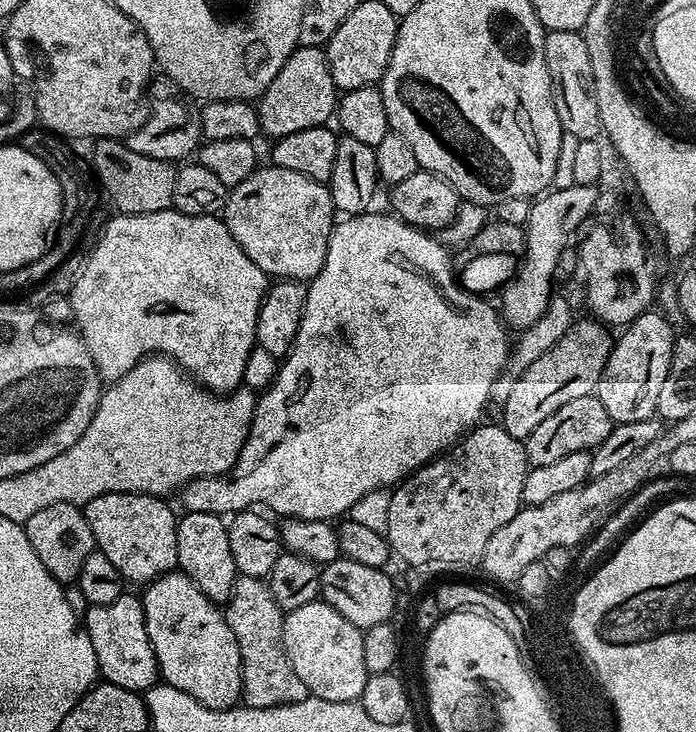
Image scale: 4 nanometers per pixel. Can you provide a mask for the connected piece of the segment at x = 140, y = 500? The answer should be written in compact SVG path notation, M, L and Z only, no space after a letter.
M107 492L83 505L84 516L90 522L90 530L96 539L96 548L110 558L118 574L129 585L147 586L151 580L165 576L177 567L178 538L176 537L177 513L172 513L167 499L145 496L142 492Z

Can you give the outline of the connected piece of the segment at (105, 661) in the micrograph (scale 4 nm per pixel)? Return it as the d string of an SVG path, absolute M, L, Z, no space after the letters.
M125 594L106 606L91 606L82 623L90 634L90 646L94 646L97 673L107 683L141 694L158 683L160 667L154 658L154 646L150 646L150 634L146 634L144 606L139 595Z

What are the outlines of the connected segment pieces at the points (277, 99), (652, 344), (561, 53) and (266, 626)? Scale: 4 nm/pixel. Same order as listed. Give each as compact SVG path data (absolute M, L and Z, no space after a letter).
M298 46L290 58L286 58L282 70L278 70L278 78L274 78L259 97L260 130L265 137L279 138L298 130L318 128L327 125L328 119L333 119L337 107L338 89L330 74L325 49Z
M649 310L634 318L621 331L624 333L615 337L612 353L602 370L600 381L596 383L594 393L602 406L606 406L613 425L642 422L656 416L658 393L662 391L662 382L666 382L672 361L672 348L676 344L672 324L669 317L659 311Z
M570 30L545 31L544 53L546 66L550 70L552 97L558 110L558 122L565 132L574 134L579 140L594 140L601 135L598 98L594 94L594 73L586 51L586 42L580 32Z
M240 576L232 587L223 614L240 651L243 707L273 708L305 700L310 694L309 690L302 678L294 674L294 666L290 666L290 658L284 649L286 613L278 606L278 602L274 602L274 594L270 594L267 583L258 576Z

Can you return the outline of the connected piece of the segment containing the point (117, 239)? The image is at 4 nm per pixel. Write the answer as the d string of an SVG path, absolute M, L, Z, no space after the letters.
M175 210L133 216L116 214L97 238L70 299L78 335L101 381L120 380L137 362L159 354L175 360L209 392L231 394L241 387L246 358L256 347L258 310L269 283L264 271L254 266L242 246L234 242L234 234L230 234L220 216L191 216Z

